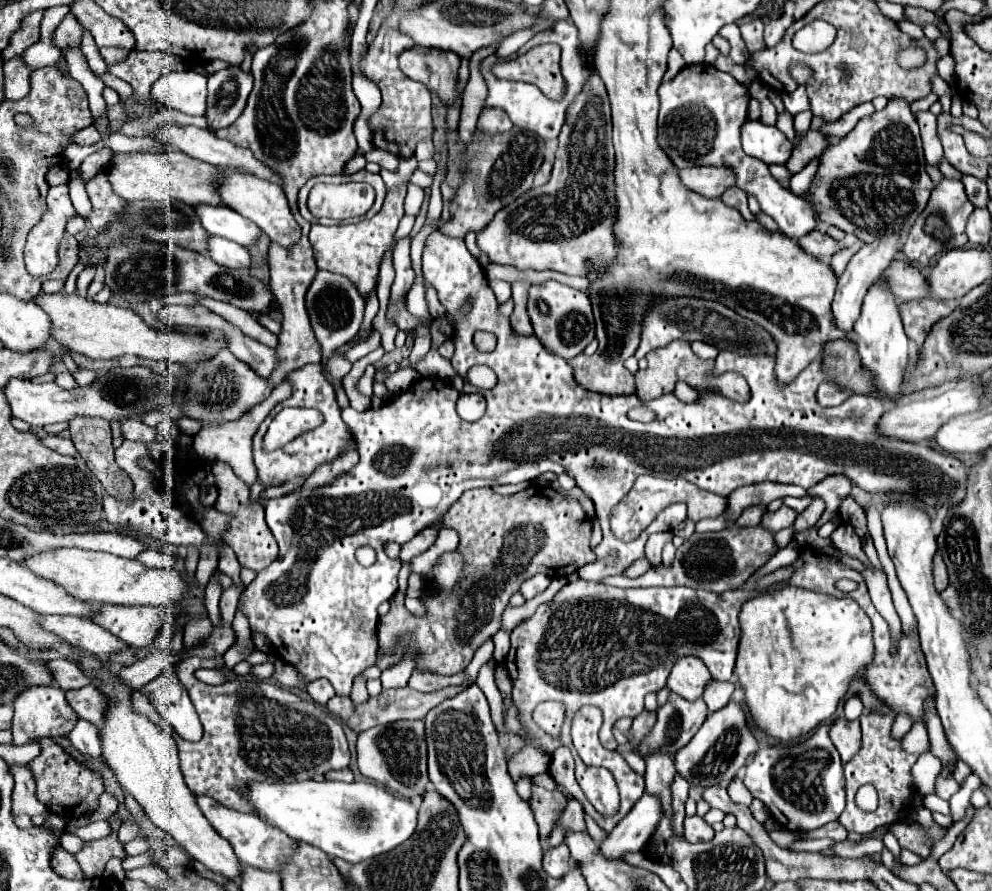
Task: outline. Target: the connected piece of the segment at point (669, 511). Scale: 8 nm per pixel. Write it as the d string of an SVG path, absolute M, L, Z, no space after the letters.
M675 503L672 504L656 517L651 525L651 533L657 533L657 531L673 531L673 527L677 523L681 523L683 519L687 518L687 506L684 503Z

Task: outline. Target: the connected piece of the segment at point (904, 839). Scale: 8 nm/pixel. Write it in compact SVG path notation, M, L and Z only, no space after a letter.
M895 823L891 825L891 833L897 837L901 849L909 849L917 853L919 857L929 855L929 845L933 843L925 831L919 831L919 825L907 825L907 823Z

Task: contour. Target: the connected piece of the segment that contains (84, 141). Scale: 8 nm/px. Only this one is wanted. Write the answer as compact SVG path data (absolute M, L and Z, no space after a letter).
M89 125L89 127L73 133L69 139L71 139L71 143L77 143L77 145L95 145L101 139L101 135L93 125Z

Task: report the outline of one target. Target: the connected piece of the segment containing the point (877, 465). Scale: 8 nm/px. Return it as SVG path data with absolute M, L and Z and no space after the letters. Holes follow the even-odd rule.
M439 231L431 233L423 251L423 275L425 281L437 291L445 313L455 317L455 351L451 364L465 381L467 393L479 393L485 397L485 415L477 423L463 421L455 411L459 393L445 385L445 381L431 377L419 379L405 393L393 395L395 399L381 409L367 409L363 413L357 413L351 407L343 409L341 417L357 443L359 463L347 473L339 475L331 485L301 489L265 503L267 525L279 543L279 557L269 565L267 571L257 573L253 583L247 585L241 595L243 611L249 617L251 629L265 633L273 645L273 651L283 661L291 663L307 681L325 677L339 695L349 695L355 675L375 663L379 649L377 607L383 601L389 601L397 591L399 561L385 555L383 541L393 539L405 543L419 531L439 525L451 505L465 491L475 487L533 481L545 471L571 475L577 481L577 487L581 487L583 493L593 499L597 519L603 529L603 541L597 547L597 563L577 571L585 581L601 581L611 575L623 575L623 571L633 561L643 557L649 535L639 535L639 543L623 543L611 533L609 527L611 509L631 491L635 479L643 473L669 479L687 479L699 489L717 493L721 497L729 497L729 493L733 493L737 487L765 481L793 483L809 489L827 475L835 473L849 477L855 485L869 493L903 491L915 495L927 505L953 505L965 497L965 467L955 457L921 445L877 439L877 419L885 411L877 397L851 395L839 407L821 407L815 393L817 387L829 377L821 359L811 361L791 383L781 383L775 375L773 355L739 355L723 351L723 370L716 366L715 360L715 369L709 375L717 377L729 371L741 373L751 387L751 399L747 403L737 403L719 391L703 391L695 403L683 403L673 393L667 393L651 401L651 409L657 413L657 419L651 425L643 425L627 417L629 409L641 405L637 395L605 395L587 391L585 387L577 385L571 371L567 373L567 367L555 367L555 357L551 357L553 361L547 363L547 351L541 347L537 337L517 335L513 331L509 317L499 313L495 295L487 285L487 277L475 257L467 251L463 239L445 237ZM467 303L471 303L471 309L461 311ZM476 331L491 331L497 337L497 347L493 353L479 353L475 349L473 335ZM473 364L487 365L497 373L499 381L493 389L479 389L469 383L466 374ZM363 545L373 547L377 553L377 561L371 567L363 567L355 559L355 551Z

